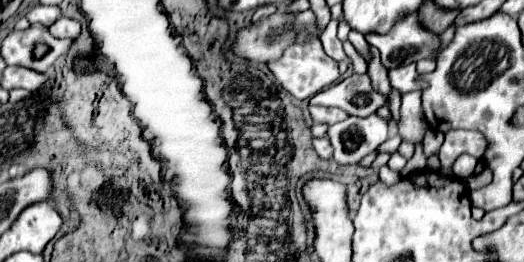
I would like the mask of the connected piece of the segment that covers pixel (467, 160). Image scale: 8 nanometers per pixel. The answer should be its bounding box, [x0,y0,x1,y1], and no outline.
[452,155,478,179]

